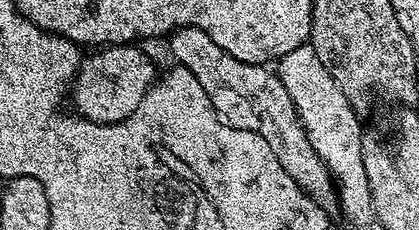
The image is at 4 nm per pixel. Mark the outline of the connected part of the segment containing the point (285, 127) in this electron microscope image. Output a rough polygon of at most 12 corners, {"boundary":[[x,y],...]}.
{"boundary":[[207,32],[168,35],[222,122],[271,144],[318,207],[338,205],[324,160],[268,65],[223,52]]}

